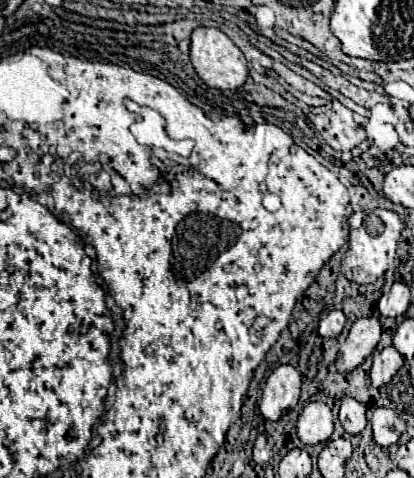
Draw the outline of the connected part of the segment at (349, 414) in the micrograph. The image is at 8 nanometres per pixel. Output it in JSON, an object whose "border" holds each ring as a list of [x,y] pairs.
{"border":[[[342,398],[340,422],[348,434],[360,434],[366,426],[366,406],[354,398]]]}

